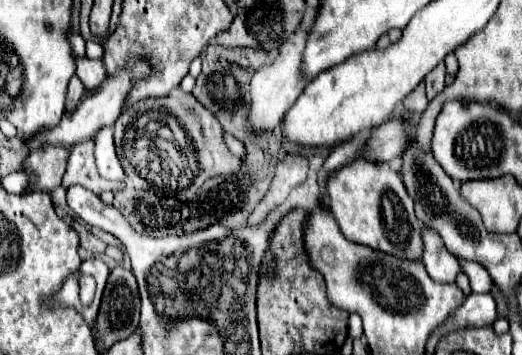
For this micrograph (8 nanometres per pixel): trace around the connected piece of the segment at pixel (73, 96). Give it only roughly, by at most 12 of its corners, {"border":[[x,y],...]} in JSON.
{"border":[[72,76],[68,84],[65,110],[72,112],[76,102],[84,94],[78,76]]}

